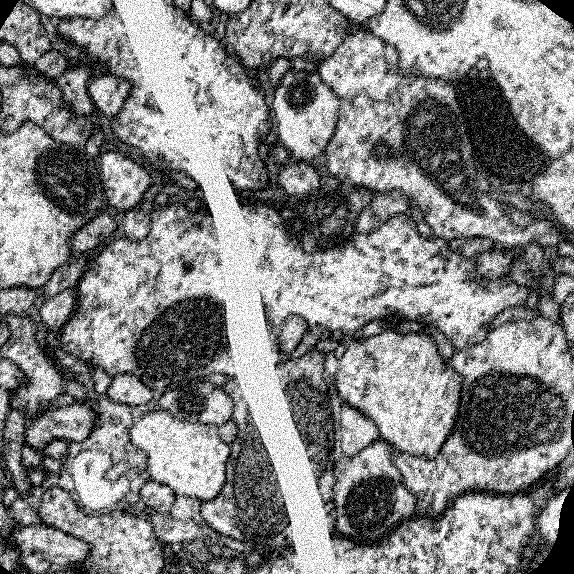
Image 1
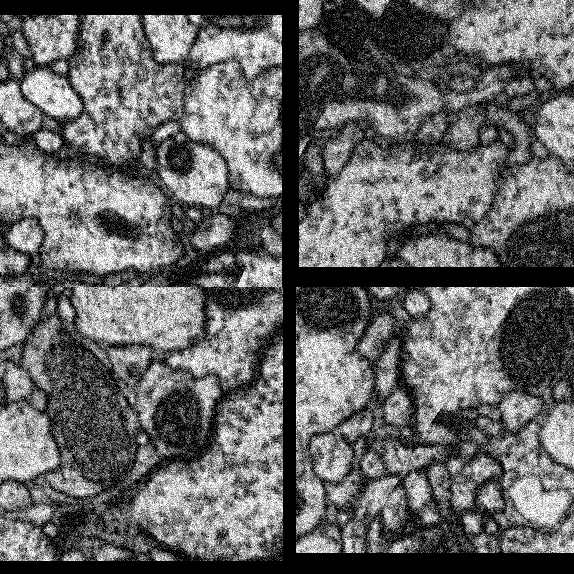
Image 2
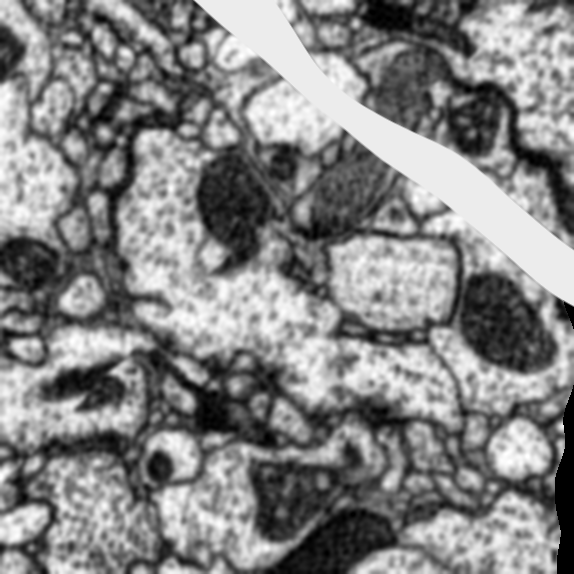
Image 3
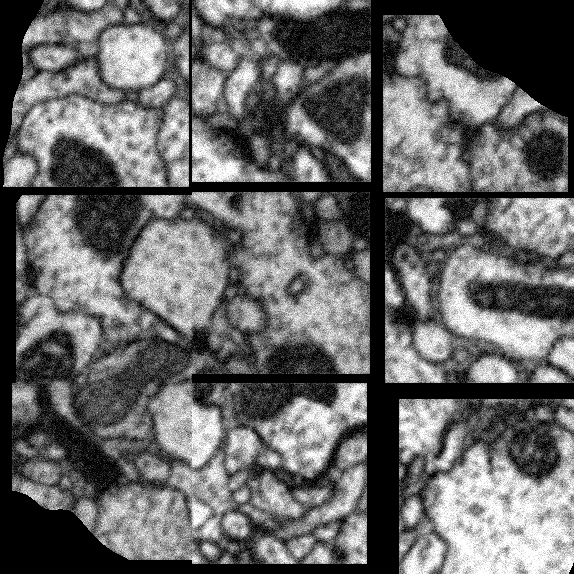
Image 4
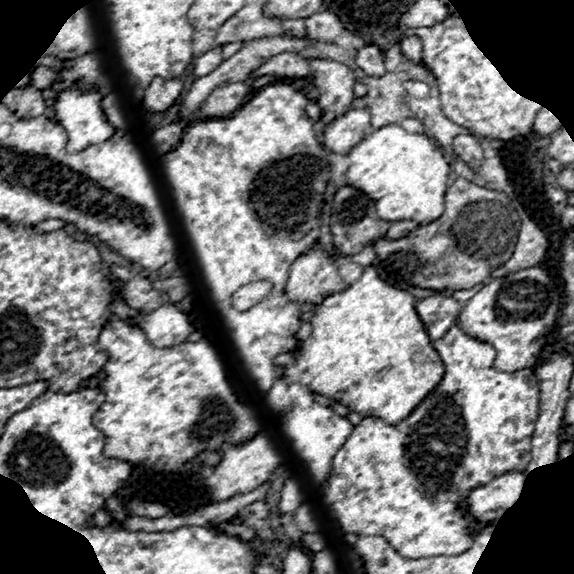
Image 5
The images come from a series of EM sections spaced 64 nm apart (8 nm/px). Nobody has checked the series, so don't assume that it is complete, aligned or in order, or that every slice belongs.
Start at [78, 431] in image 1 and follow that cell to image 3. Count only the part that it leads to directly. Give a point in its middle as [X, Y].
[141, 34]

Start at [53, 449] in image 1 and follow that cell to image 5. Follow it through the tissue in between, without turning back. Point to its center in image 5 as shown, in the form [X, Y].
[370, 59]

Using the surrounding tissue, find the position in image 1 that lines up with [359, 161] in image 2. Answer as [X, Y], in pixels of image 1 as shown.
[392, 233]

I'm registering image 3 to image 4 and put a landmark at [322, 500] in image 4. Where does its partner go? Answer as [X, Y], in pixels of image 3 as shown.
[125, 115]

